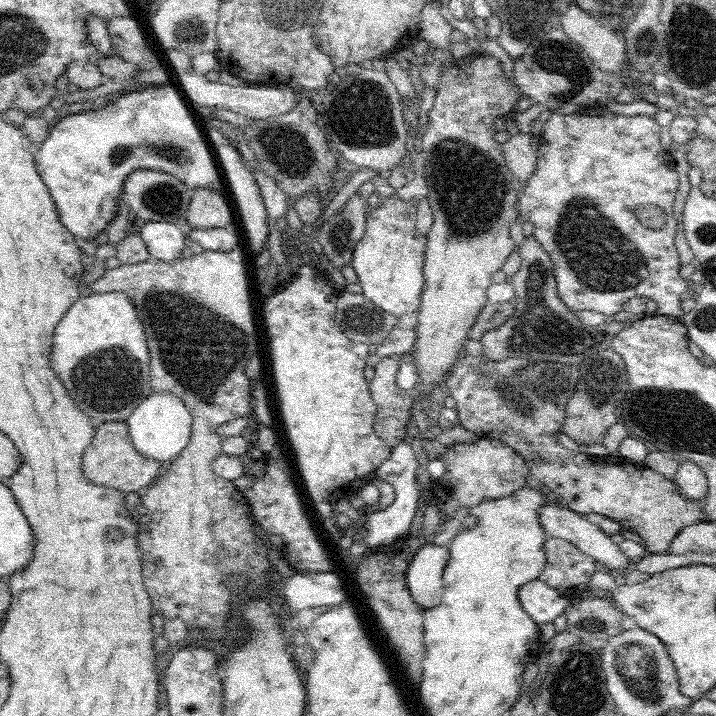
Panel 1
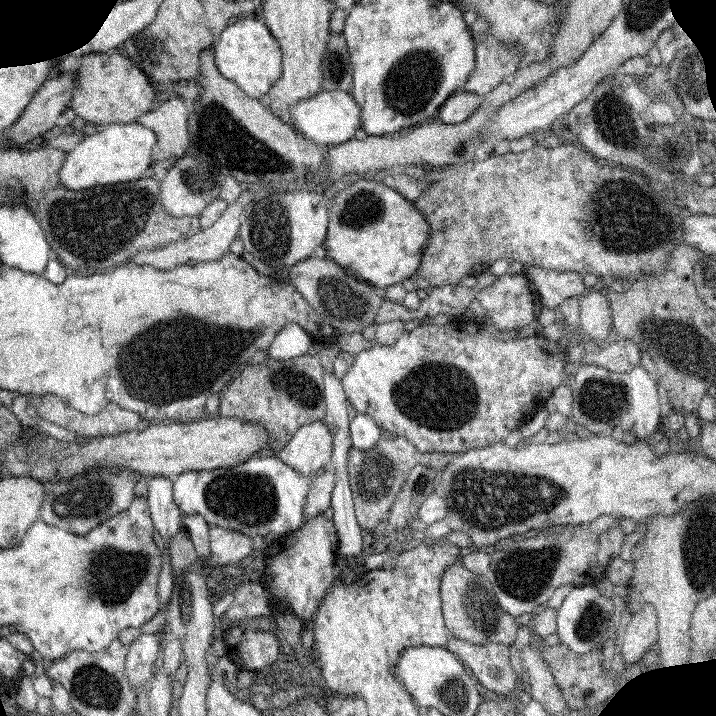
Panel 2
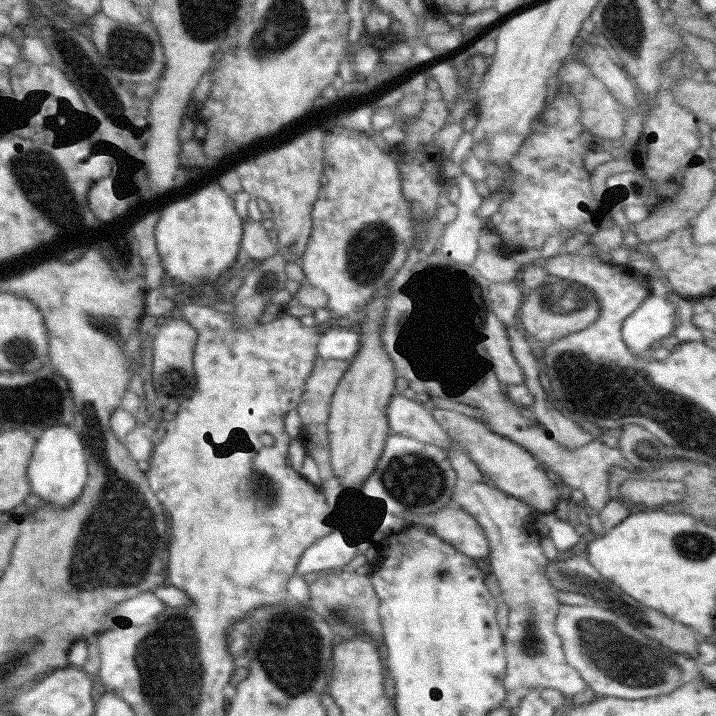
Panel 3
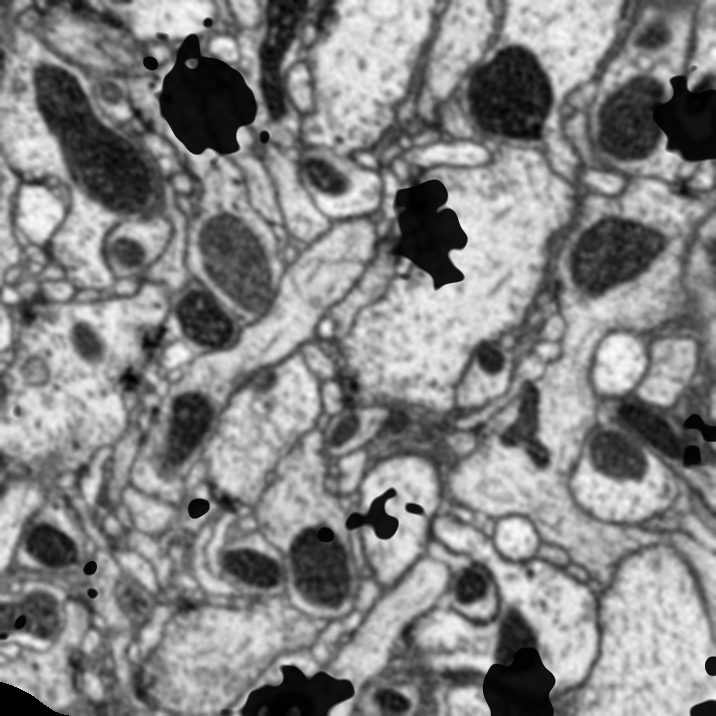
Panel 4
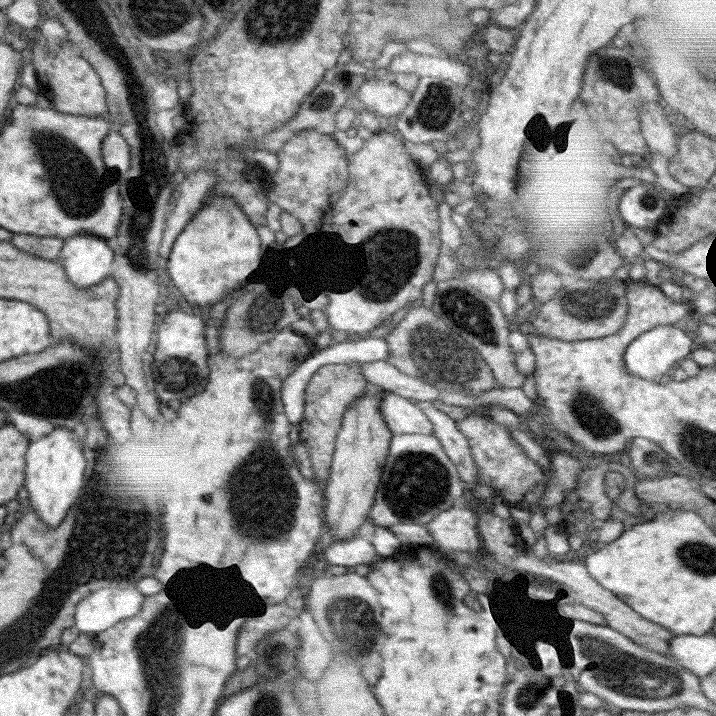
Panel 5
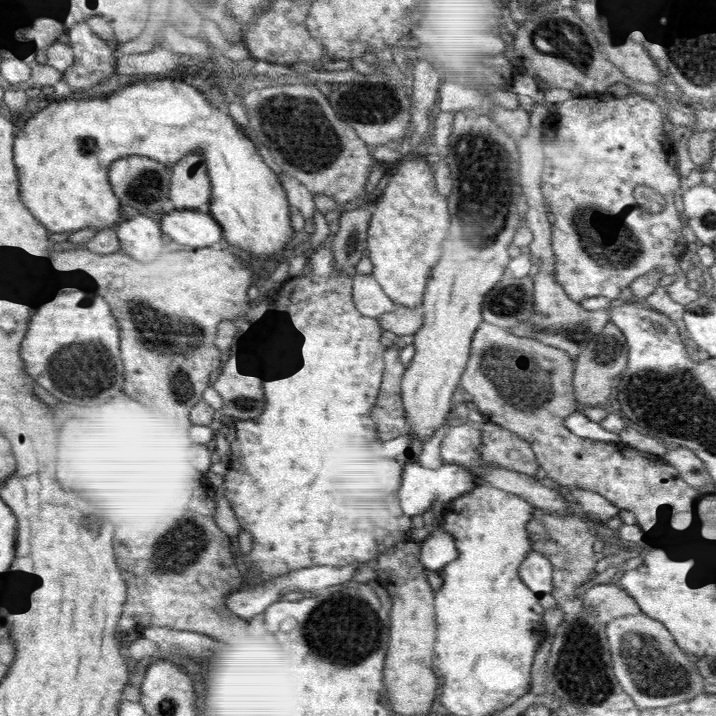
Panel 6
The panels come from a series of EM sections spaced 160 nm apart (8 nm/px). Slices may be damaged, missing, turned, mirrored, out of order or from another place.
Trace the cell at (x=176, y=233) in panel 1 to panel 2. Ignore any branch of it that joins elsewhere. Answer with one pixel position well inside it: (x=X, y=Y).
(x=329, y=119)

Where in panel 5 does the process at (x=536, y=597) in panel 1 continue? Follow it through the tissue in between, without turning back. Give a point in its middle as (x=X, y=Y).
(x=456, y=531)

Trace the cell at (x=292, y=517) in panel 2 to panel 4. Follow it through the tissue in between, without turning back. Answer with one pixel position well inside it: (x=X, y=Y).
(x=341, y=188)

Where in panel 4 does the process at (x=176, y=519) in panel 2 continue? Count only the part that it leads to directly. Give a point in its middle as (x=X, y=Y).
(x=459, y=151)

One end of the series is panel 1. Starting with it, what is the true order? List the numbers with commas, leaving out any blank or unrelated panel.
1, 6, 4, 3, 5, 2

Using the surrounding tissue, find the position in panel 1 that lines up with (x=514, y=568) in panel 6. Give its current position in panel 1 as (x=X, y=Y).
(x=502, y=589)

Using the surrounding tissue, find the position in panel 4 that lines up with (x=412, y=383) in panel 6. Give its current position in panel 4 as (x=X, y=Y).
(x=324, y=296)

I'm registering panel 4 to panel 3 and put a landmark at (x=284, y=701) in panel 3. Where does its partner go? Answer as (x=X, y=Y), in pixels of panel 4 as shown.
(x=548, y=44)

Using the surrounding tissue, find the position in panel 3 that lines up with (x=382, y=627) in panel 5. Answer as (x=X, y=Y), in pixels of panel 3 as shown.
(x=386, y=627)

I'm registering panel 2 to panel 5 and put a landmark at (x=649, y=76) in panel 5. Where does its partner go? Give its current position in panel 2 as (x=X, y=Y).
(x=706, y=588)

